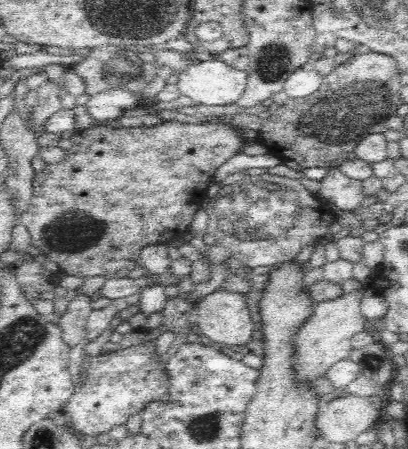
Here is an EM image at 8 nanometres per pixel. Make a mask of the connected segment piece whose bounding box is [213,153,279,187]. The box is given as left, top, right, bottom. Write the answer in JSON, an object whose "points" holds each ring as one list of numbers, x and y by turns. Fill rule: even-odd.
{"points":[[241,153,234,156,227,164,224,164,213,178,221,181,220,184,229,186,231,183,240,182,249,176,264,176,269,170,276,167,279,161,276,156,260,154,260,156,248,156]]}

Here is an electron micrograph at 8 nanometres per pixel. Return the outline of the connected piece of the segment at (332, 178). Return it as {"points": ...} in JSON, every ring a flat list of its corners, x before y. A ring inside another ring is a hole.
{"points":[[341,168,328,169,328,174,319,180,318,197,334,201,343,210,352,210,362,202,361,180,354,180,344,174]]}

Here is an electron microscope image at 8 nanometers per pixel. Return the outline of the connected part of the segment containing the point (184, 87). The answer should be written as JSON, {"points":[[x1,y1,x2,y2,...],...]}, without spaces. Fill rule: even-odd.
{"points":[[247,48,227,50,218,59,195,61,184,72,178,75,177,90,194,104,200,106,227,106,235,104,243,96,247,86,247,71,249,65]]}

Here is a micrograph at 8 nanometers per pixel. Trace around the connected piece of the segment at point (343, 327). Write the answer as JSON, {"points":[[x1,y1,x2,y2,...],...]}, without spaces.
{"points":[[363,290,343,293,340,298,316,303,314,314,300,328,296,336,296,373,299,382,314,382,319,374,326,373,334,364,348,358,352,348,352,339,366,331,365,316,362,314]]}

